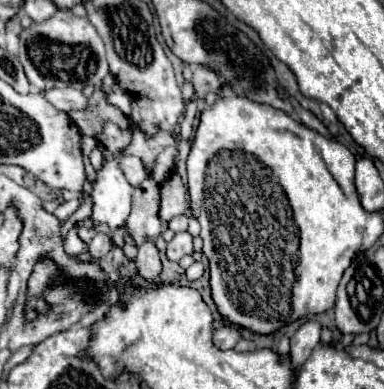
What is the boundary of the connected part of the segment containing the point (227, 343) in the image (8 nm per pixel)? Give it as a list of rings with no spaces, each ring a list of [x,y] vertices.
[[[222,325],[220,329],[214,331],[214,337],[212,337],[214,345],[222,351],[232,349],[238,343],[238,339],[240,339],[240,333],[238,333],[238,327],[234,325]]]

